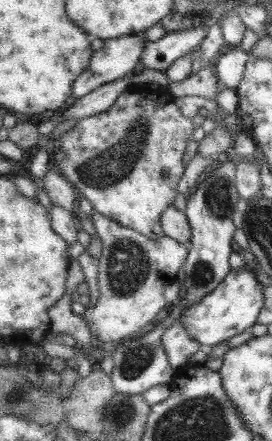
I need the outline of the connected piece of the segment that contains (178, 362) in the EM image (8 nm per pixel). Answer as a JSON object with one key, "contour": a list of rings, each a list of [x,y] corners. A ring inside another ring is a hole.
{"contour":[[[178,323],[168,326],[162,333],[162,348],[165,352],[168,364],[172,370],[176,370],[188,363],[188,356],[192,356],[198,349],[202,349]]]}

